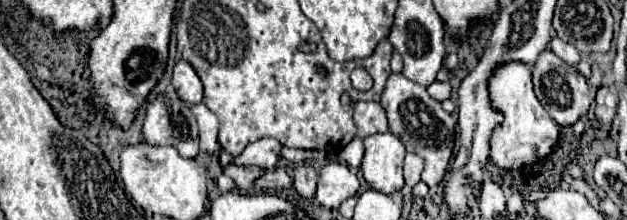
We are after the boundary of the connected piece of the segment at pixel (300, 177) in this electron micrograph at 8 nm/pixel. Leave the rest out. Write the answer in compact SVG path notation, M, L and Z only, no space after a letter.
M300 166L294 170L294 190L302 198L312 198L316 192L318 172L312 166Z

